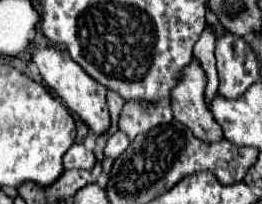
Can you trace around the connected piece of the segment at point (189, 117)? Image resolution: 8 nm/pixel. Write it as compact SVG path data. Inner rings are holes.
M193 60L185 70L181 82L171 92L171 106L175 120L185 124L199 140L203 142L219 142L223 140L223 132L219 124L207 110L205 104L205 84L207 78L197 60Z

